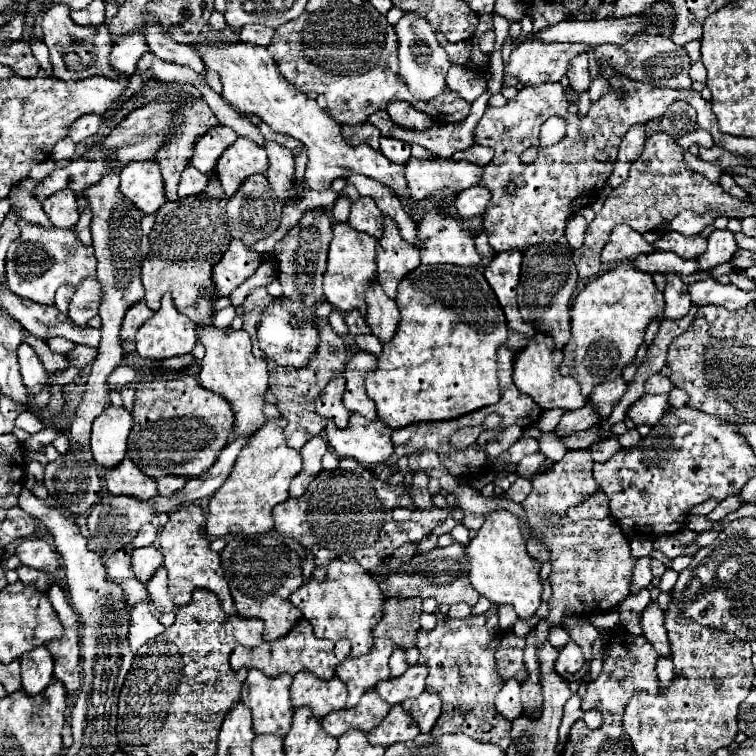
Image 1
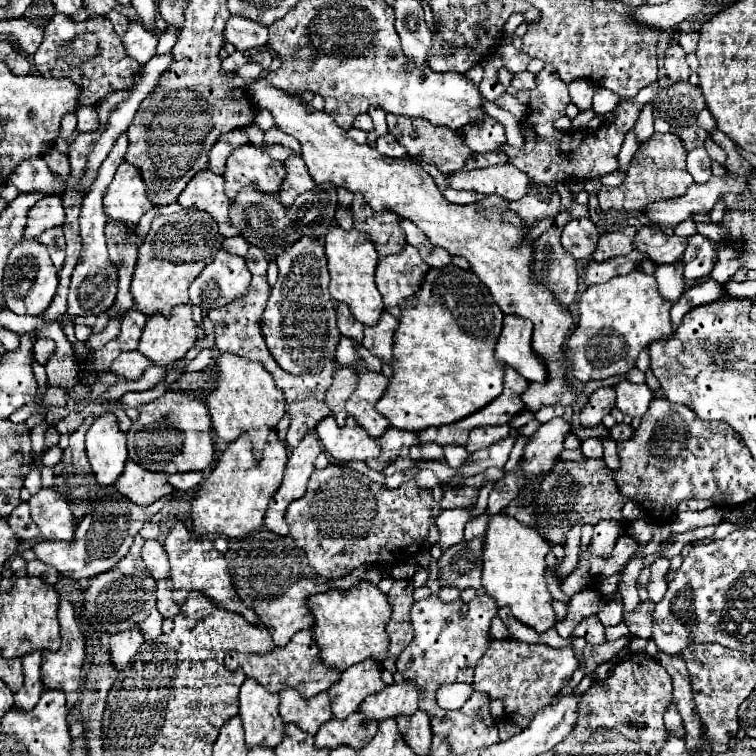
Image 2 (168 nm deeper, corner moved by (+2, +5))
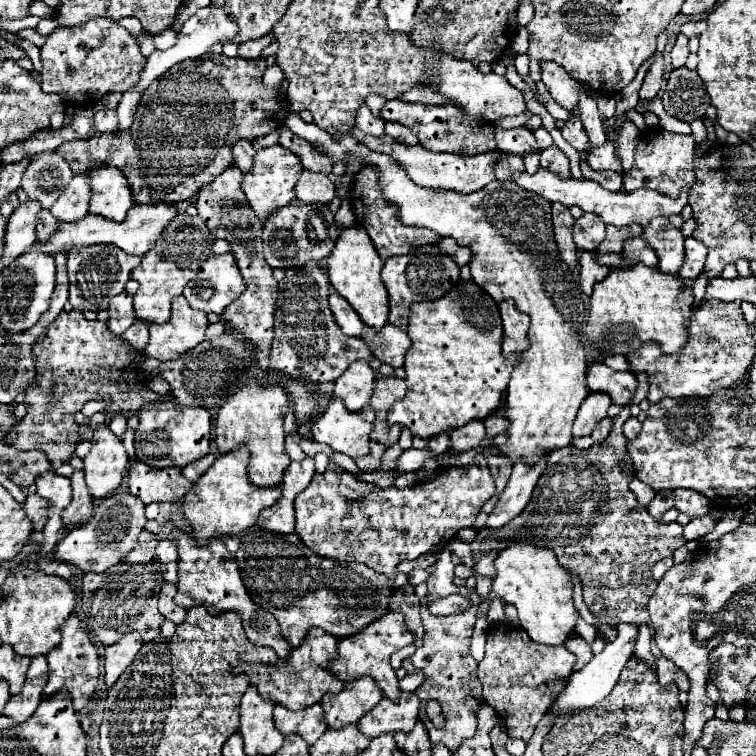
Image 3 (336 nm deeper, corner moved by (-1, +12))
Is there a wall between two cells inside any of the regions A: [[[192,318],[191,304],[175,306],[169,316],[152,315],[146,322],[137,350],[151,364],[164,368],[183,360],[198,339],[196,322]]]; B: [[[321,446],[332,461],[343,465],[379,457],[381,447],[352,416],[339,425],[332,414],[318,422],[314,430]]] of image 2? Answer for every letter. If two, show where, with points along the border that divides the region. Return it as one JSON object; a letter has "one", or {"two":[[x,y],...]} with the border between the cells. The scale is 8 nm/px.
{"A":"one","B":"one"}

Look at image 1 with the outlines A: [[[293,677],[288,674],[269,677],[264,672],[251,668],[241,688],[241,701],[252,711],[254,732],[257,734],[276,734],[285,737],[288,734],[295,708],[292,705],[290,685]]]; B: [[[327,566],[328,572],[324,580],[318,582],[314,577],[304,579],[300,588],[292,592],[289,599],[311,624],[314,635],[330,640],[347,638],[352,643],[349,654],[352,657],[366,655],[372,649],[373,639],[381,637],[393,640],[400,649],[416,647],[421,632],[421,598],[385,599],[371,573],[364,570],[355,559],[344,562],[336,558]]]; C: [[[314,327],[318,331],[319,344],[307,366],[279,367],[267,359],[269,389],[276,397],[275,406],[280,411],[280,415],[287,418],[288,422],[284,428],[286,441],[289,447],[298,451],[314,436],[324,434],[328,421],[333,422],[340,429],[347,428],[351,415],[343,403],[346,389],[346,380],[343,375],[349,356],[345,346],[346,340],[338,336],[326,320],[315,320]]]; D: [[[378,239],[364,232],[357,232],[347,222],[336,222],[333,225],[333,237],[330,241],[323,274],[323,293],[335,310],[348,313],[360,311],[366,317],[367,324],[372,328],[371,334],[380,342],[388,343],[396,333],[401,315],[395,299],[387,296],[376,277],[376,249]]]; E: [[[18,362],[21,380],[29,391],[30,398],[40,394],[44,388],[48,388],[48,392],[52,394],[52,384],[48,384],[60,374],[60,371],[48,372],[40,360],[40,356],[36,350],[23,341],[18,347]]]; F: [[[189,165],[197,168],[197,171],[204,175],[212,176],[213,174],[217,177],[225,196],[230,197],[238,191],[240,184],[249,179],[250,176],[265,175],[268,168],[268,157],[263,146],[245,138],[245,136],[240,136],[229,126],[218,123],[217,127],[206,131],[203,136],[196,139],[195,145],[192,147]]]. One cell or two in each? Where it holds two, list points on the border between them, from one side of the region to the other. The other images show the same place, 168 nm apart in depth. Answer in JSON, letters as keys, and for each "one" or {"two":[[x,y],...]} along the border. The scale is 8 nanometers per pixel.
{"A":"one","B":{"two":[[385,599],[382,604],[382,615],[370,632],[373,638]]},"C":{"two":[[342,375],[335,376],[323,388],[313,405],[315,410],[328,420]]},"D":{"two":[[374,281],[370,281],[364,288],[364,301],[366,304],[364,314]]},"E":"one","F":{"two":[[239,135],[219,156],[212,170],[213,173]]}}

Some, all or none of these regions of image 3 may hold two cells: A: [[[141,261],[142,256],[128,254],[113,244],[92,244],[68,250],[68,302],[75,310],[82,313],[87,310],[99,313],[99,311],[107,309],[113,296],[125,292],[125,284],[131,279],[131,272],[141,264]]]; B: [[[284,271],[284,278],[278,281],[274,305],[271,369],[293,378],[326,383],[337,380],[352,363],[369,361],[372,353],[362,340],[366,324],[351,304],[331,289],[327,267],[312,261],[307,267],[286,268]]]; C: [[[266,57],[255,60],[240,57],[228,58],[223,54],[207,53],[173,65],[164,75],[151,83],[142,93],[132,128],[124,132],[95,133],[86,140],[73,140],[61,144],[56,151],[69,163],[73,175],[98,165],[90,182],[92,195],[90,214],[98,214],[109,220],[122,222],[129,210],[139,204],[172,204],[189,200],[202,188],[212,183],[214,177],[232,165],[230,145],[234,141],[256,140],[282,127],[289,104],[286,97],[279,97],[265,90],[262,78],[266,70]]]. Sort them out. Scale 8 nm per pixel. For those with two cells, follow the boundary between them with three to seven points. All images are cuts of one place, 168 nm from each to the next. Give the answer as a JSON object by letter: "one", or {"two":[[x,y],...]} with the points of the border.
{"A":"one","B":{"two":[[331,289],[328,293],[328,305],[334,320],[347,335],[361,337]]},"C":{"two":[[99,166],[101,164],[116,165],[124,174],[132,189],[132,197],[136,202]]}}

